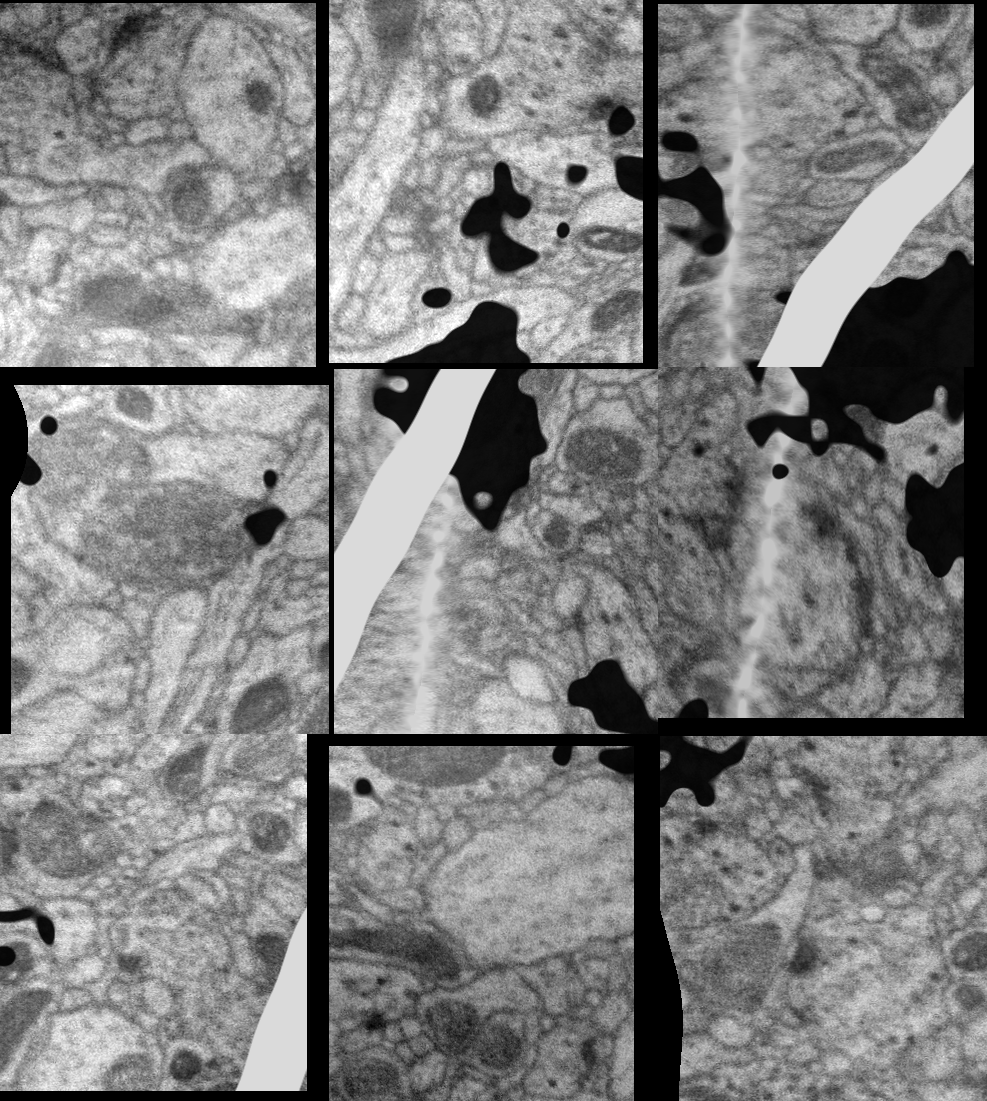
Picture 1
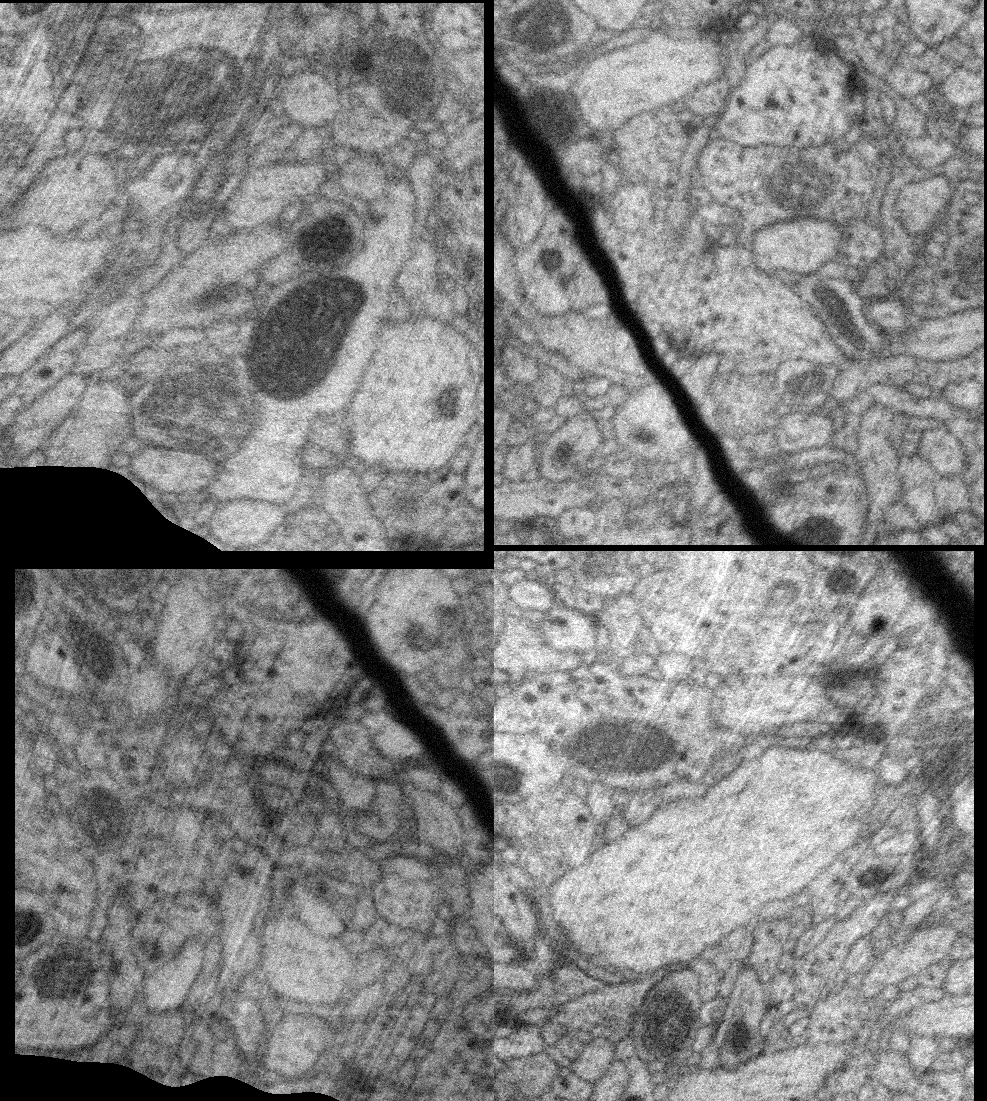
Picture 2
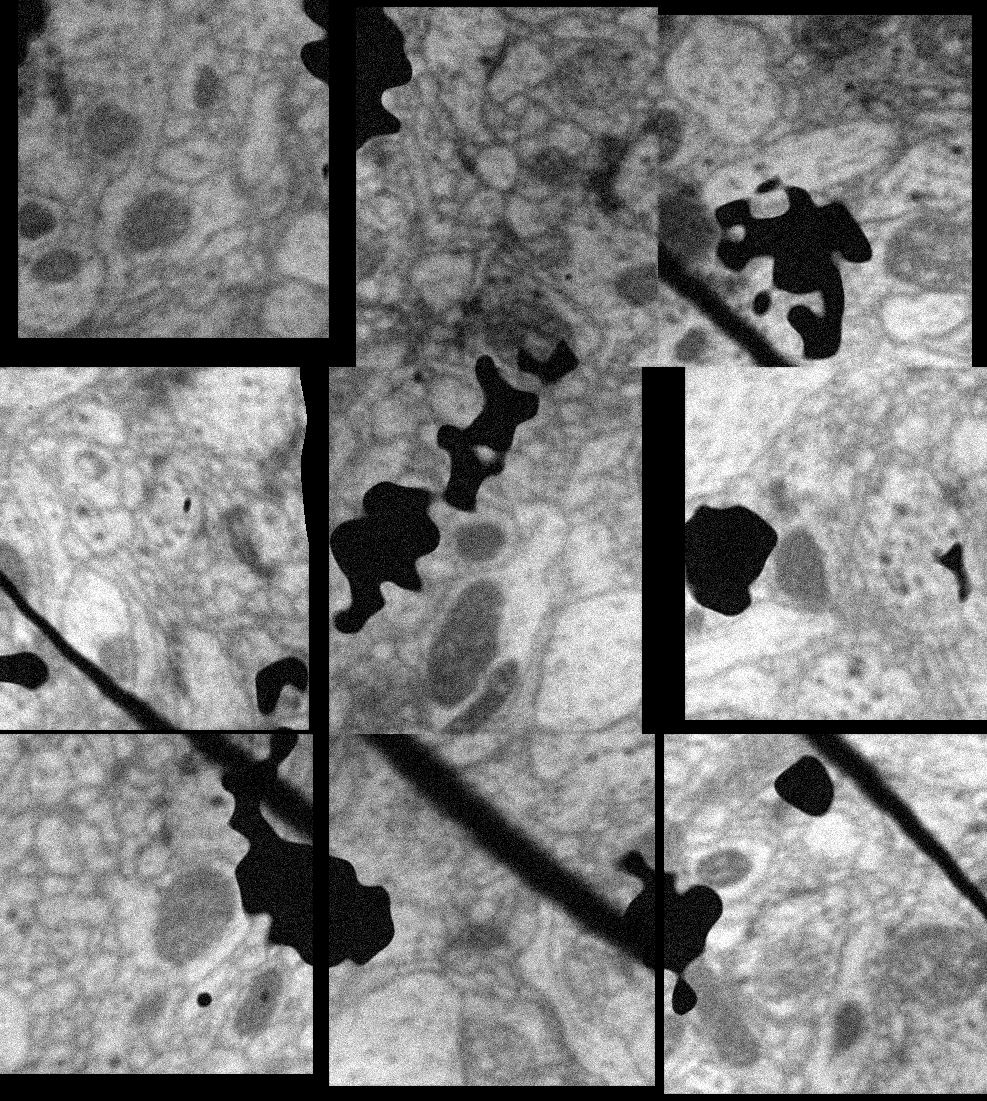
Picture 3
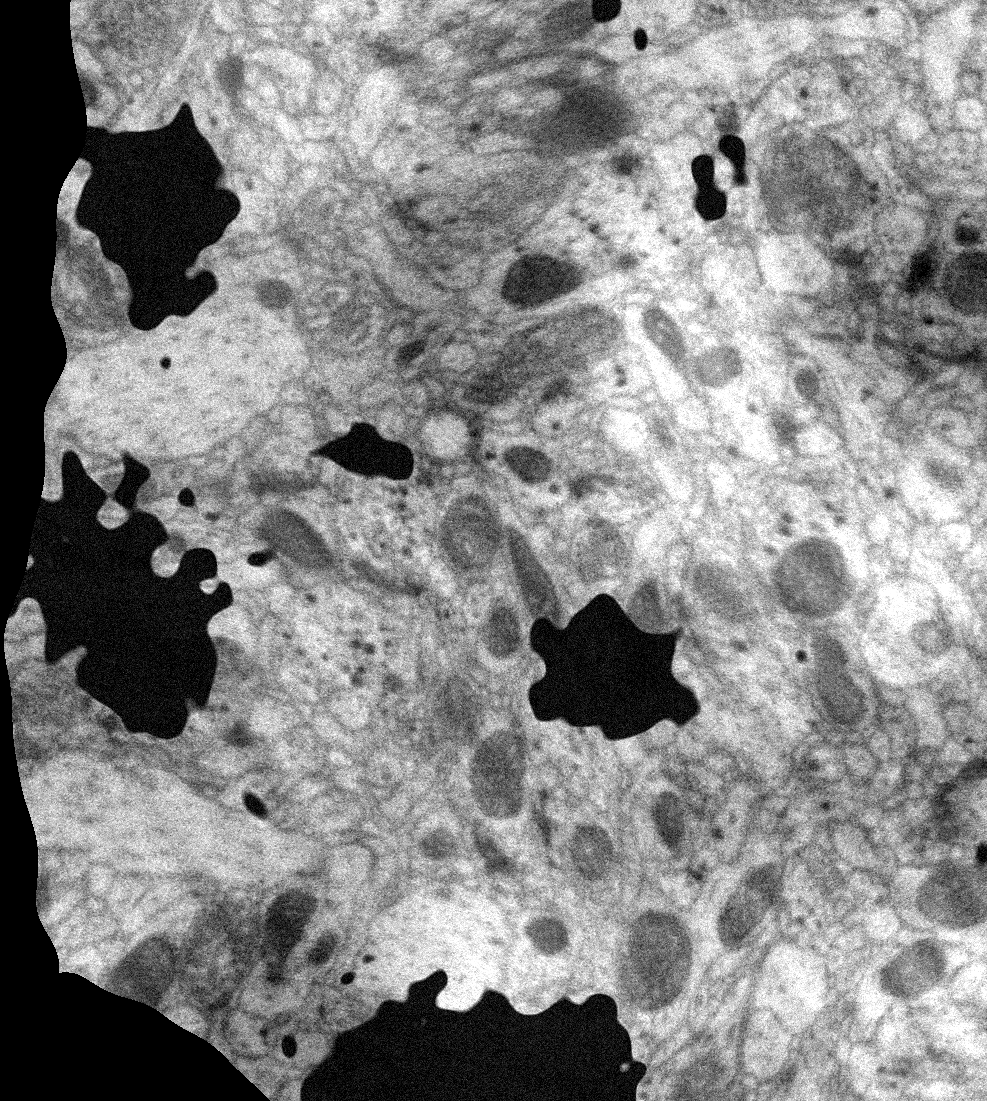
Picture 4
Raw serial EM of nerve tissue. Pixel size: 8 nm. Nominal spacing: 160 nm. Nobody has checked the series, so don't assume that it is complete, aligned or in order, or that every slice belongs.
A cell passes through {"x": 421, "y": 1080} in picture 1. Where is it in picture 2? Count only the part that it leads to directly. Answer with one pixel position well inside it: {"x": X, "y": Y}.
{"x": 598, "y": 1056}

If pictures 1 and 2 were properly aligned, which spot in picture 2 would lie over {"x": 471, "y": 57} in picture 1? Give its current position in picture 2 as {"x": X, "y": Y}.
{"x": 539, "y": 232}

